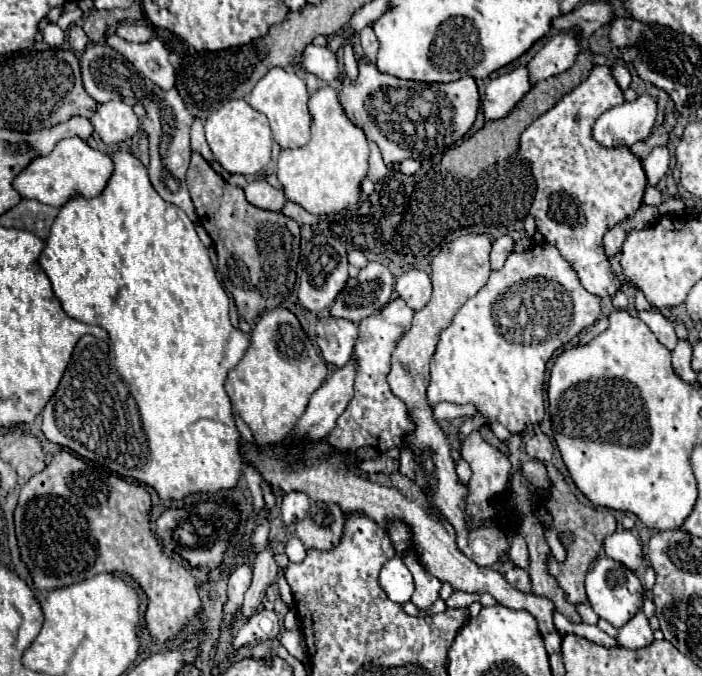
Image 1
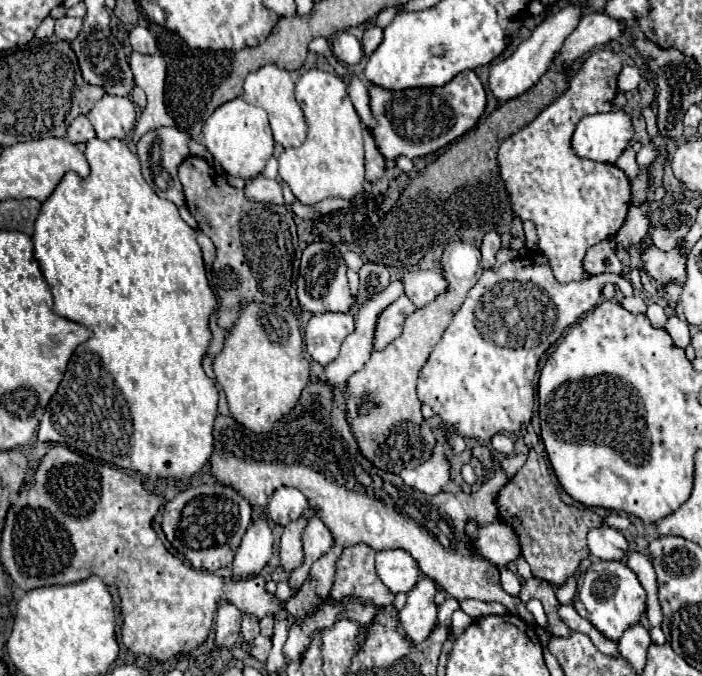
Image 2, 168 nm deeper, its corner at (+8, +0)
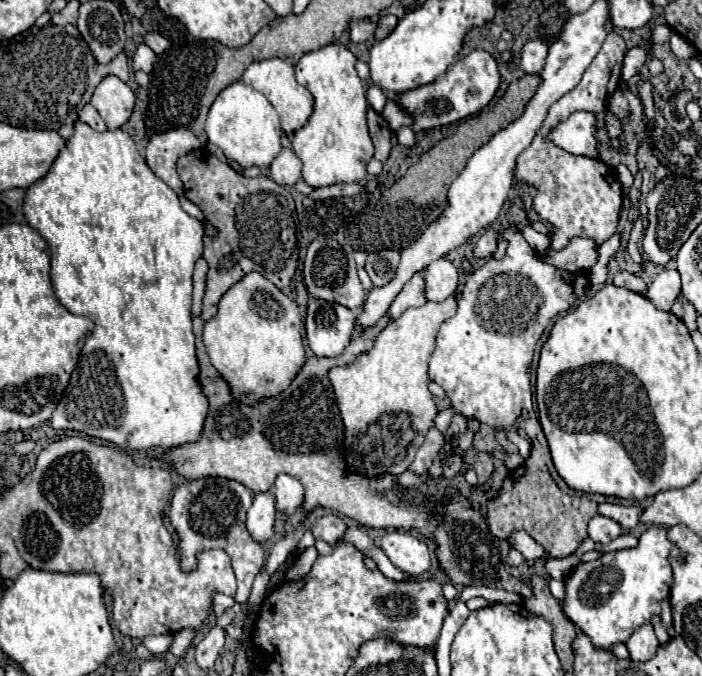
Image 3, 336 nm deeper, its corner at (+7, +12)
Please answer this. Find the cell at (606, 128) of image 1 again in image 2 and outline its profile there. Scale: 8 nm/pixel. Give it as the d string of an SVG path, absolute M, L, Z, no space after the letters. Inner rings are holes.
M610 110L584 116L576 126L572 146L582 158L614 164L632 136L632 118L624 110Z

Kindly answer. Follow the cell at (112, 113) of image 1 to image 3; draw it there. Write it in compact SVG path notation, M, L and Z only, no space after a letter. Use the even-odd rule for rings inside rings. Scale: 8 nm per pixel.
M105 76L95 88L91 104L105 118L107 128L117 130L129 120L135 106L135 94L117 76Z

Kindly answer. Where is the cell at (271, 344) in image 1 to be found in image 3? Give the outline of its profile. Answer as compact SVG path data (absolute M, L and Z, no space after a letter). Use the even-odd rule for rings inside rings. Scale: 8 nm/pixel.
M259 272L245 274L221 296L217 314L205 322L203 344L211 364L245 400L281 392L305 364L299 306Z

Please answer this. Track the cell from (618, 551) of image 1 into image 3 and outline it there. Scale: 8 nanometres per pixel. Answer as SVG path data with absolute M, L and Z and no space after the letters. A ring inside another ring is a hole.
M597 514L589 522L589 536L595 542L611 542L619 534L621 534L621 526L615 520L611 520L611 518L605 518L605 516Z

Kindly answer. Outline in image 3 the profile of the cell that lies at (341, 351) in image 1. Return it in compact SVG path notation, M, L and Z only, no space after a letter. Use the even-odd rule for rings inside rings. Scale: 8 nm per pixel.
M309 300L307 340L315 356L339 356L349 346L355 332L357 312L327 300Z

